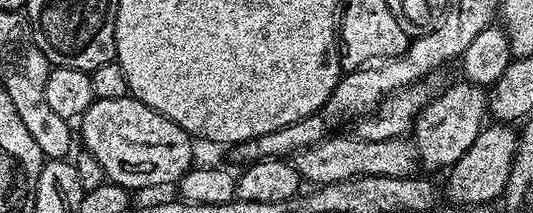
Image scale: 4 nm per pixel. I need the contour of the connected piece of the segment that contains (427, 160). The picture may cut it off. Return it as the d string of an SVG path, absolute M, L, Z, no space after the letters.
M459 82L453 88L428 101L416 117L414 125L414 147L419 161L428 168L451 169L453 164L474 146L474 138L478 138L480 129L485 127L488 111L488 92L479 84Z

